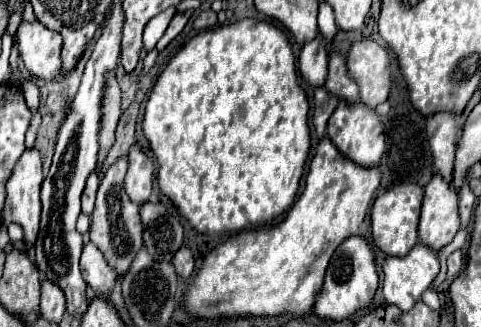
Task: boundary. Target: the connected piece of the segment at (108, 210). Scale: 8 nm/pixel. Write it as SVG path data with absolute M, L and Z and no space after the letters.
M120 159L104 173L100 187L98 187L98 199L96 199L96 207L92 213L92 225L88 231L90 241L96 243L96 247L102 251L102 255L106 257L110 267L120 277L124 277L128 273L134 257L144 247L142 219L138 215L138 205L126 195L126 189L124 189L126 171L128 171L128 161Z

